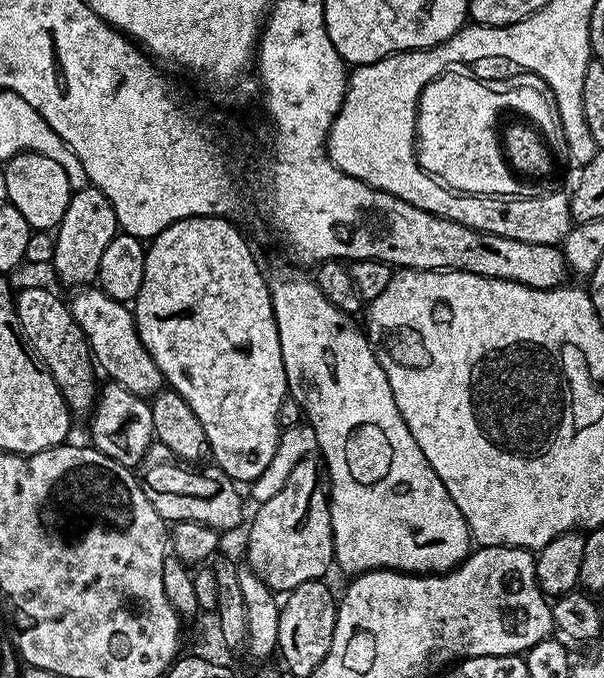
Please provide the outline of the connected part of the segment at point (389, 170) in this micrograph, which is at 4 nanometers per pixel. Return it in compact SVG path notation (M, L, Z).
M390 56L373 64L362 64L351 69L344 101L328 132L328 157L333 166L386 194L394 194L394 198L402 198L402 202L410 202L410 206L418 206L418 210L426 210L430 214L450 218L454 222L462 222L462 226L470 226L479 232L518 238L531 244L559 245L560 239L567 234L568 227L573 227L574 224L567 195L552 194L547 202L541 204L500 204L500 200L472 200L472 196L452 196L449 192L443 192L442 189L436 188L436 184L432 184L432 180L428 180L428 176L424 176L424 172L416 169L416 164L412 164L412 124L408 124L408 88L414 84L416 72L392 72Z

